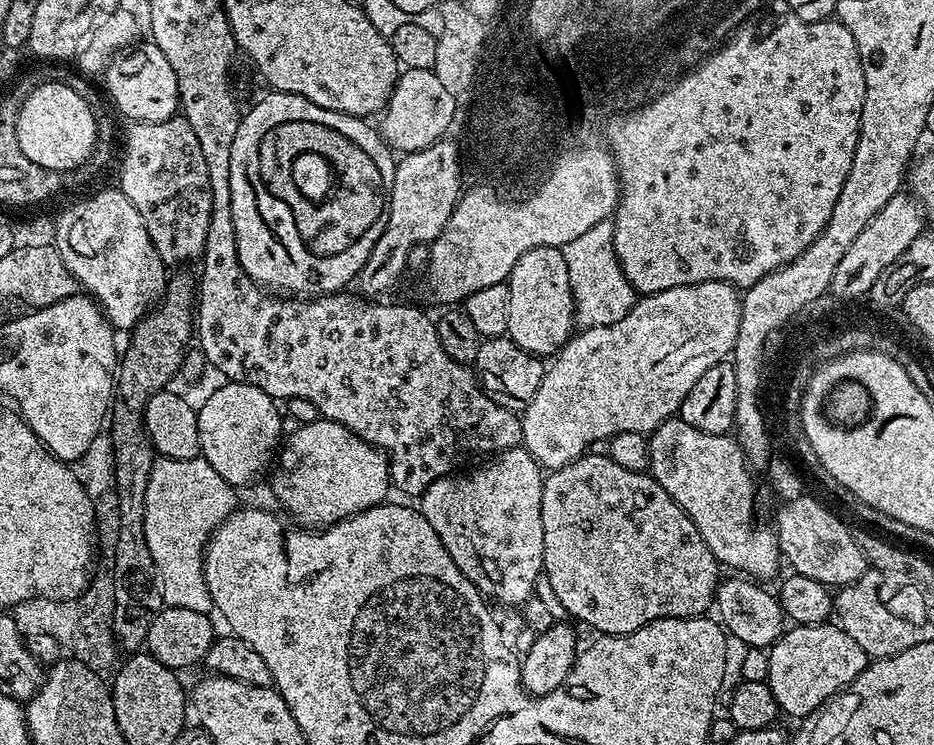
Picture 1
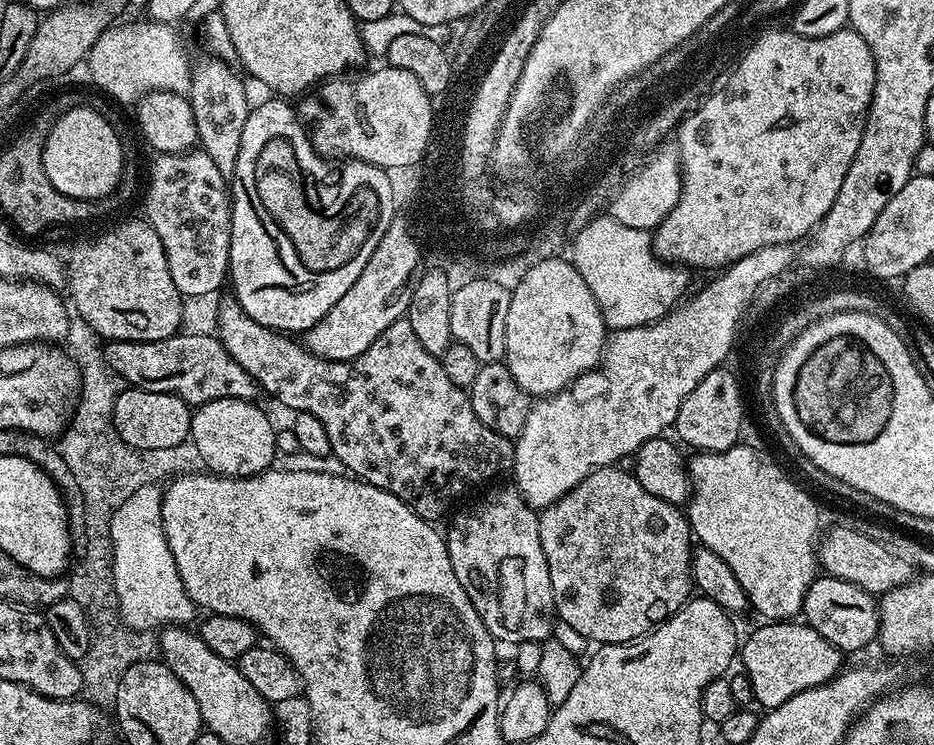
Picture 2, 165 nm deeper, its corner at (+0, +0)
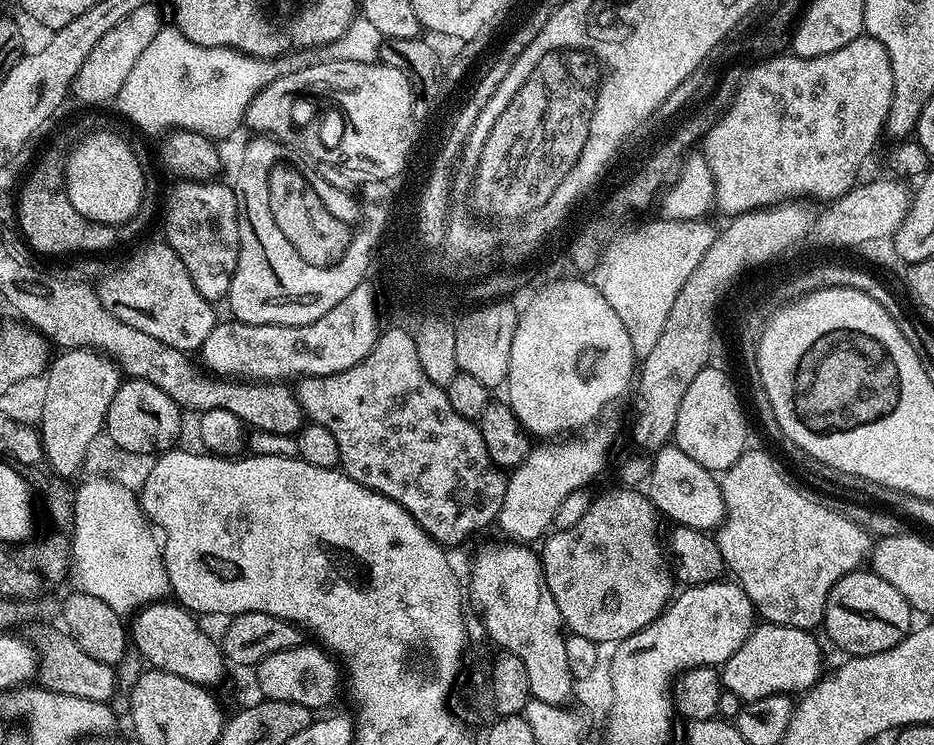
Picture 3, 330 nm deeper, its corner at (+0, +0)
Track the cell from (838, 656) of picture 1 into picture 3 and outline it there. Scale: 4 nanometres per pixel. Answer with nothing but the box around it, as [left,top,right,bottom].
[719,622,822,704]

